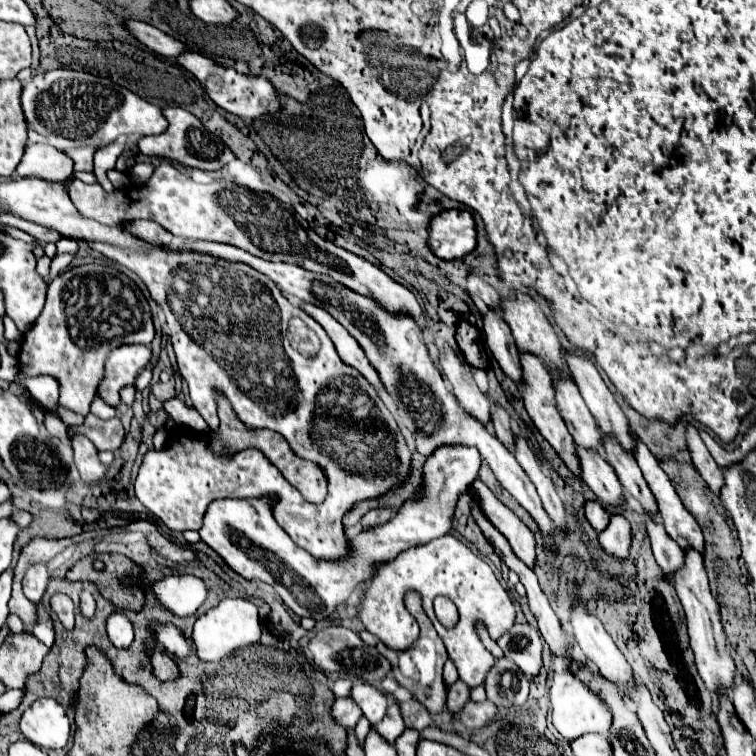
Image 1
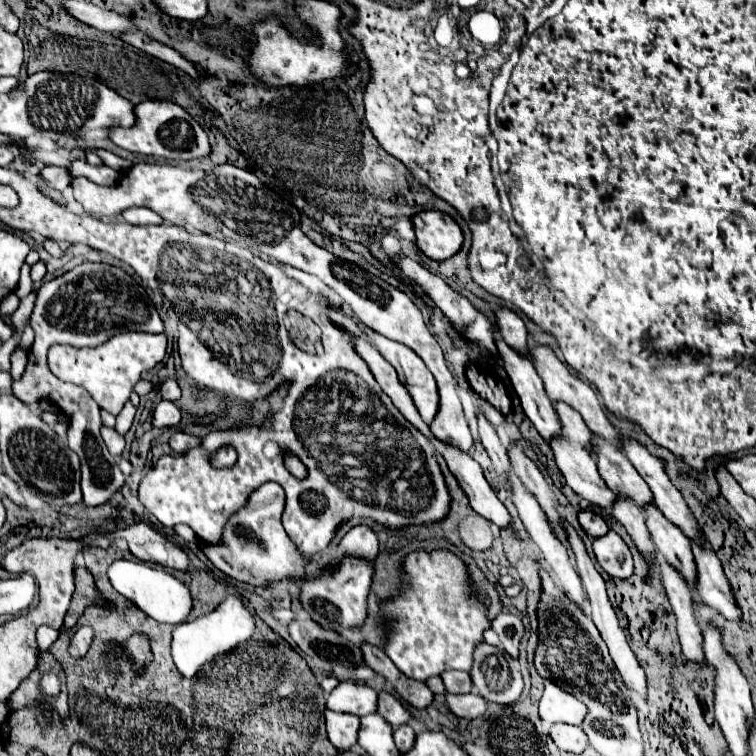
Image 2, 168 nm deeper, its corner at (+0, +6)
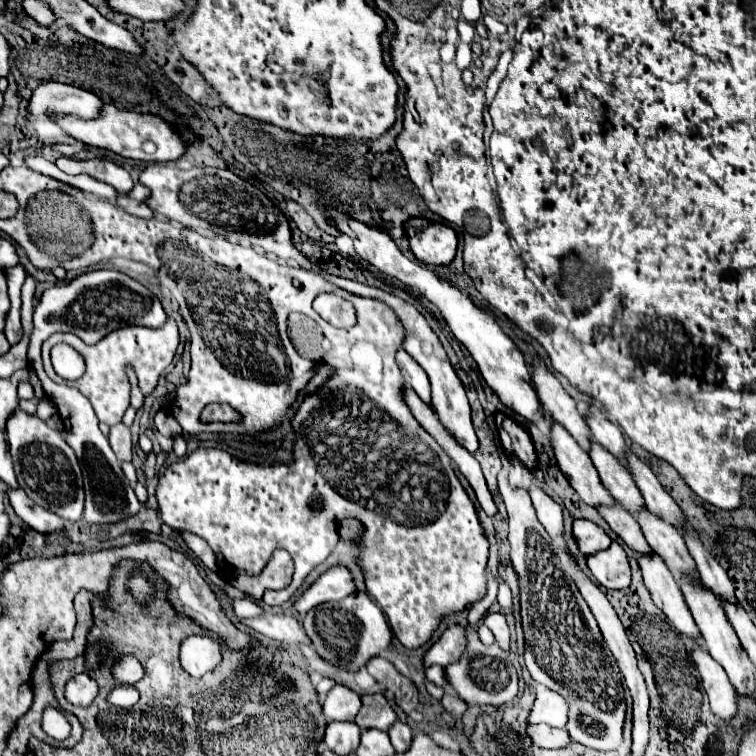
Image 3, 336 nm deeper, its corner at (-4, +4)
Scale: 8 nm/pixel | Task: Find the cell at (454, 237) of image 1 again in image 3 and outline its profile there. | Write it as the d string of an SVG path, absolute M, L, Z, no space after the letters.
M414 217L404 225L410 251L424 265L450 265L456 255L456 233L444 223Z

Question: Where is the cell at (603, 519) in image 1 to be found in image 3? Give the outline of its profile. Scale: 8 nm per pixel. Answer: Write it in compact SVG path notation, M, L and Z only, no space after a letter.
M576 519L574 525L572 525L572 535L578 543L578 549L582 555L592 555L592 553L598 553L602 549L608 549L608 545L612 543L610 537L598 527L594 525L592 521L586 521L586 519Z

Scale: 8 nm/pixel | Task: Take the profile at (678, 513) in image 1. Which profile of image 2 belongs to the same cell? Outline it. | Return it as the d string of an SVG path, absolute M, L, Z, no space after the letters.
M690 541L690 547L696 557L696 595L700 595L700 599L714 607L724 619L738 621L740 609L736 607L728 579L722 571L720 559L712 551L712 545L708 543L704 547L696 547L696 543Z

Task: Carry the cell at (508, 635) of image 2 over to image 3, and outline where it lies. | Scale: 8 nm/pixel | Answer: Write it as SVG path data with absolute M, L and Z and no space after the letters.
M488 613L484 617L484 625L494 633L496 643L500 645L500 649L508 651L510 649L510 631L508 631L504 615L502 613Z

